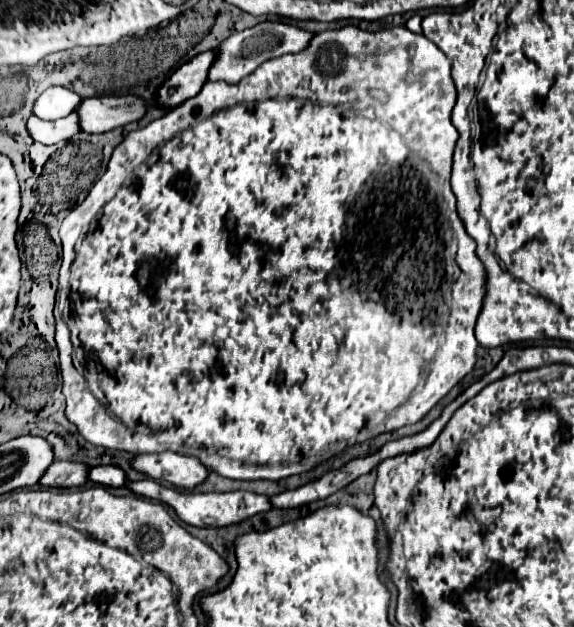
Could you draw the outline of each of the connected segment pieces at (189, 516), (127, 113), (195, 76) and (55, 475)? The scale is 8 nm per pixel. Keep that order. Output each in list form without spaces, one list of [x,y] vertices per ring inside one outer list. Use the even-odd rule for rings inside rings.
[[[153,480],[127,482],[127,486],[129,486],[129,490],[133,490],[139,496],[153,498],[153,500],[159,500],[163,504],[169,504],[185,524],[191,524],[191,526],[197,526],[197,528],[209,528],[209,526],[211,528],[221,528],[221,526],[239,524],[239,522],[251,518],[253,514],[259,514],[259,512],[265,512],[265,510],[273,508],[269,496],[265,496],[265,494],[253,494],[253,492],[245,492],[245,490],[223,492],[223,494],[217,494],[217,492],[187,494],[187,492],[181,492],[181,490],[171,488],[171,486],[161,486],[161,484],[153,482]]]
[[[93,96],[85,98],[77,112],[81,130],[95,134],[141,120],[147,112],[147,104],[139,96]]]
[[[209,50],[203,54],[197,54],[193,60],[185,62],[181,68],[177,68],[159,88],[159,104],[167,108],[175,108],[187,98],[193,98],[199,94],[201,86],[207,82],[207,72],[215,60],[219,50]]]
[[[57,460],[51,464],[51,468],[43,474],[41,484],[47,488],[79,488],[89,482],[89,466],[81,462],[69,462],[69,460]]]

